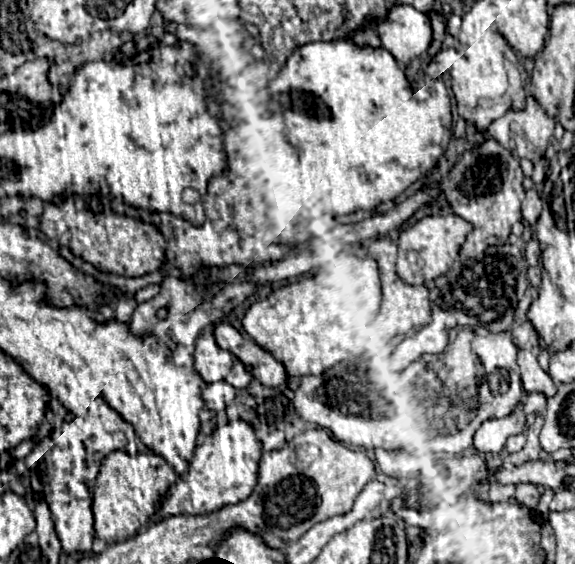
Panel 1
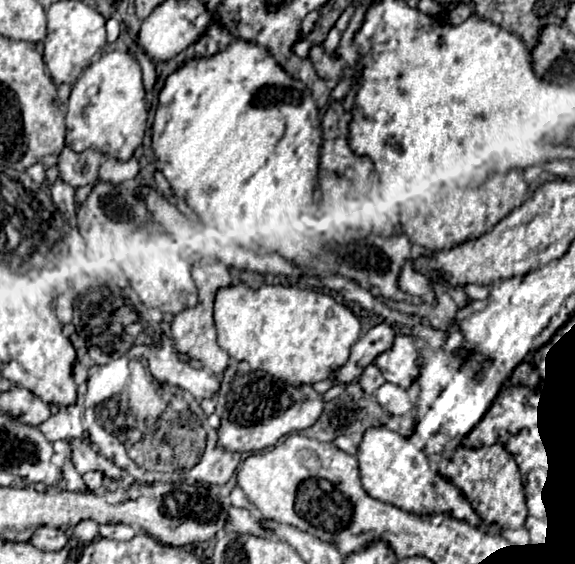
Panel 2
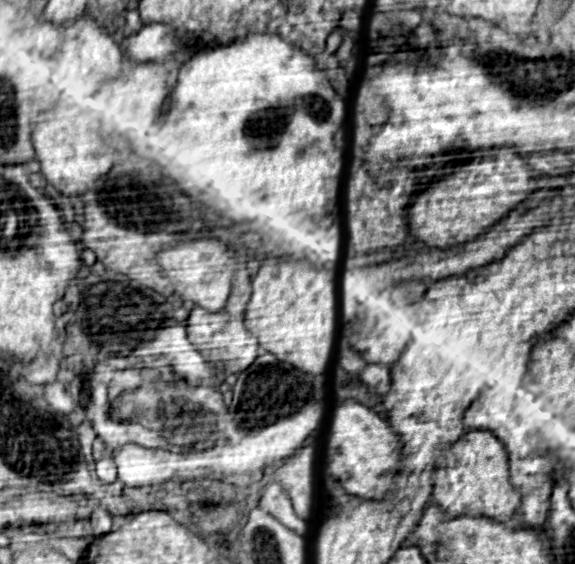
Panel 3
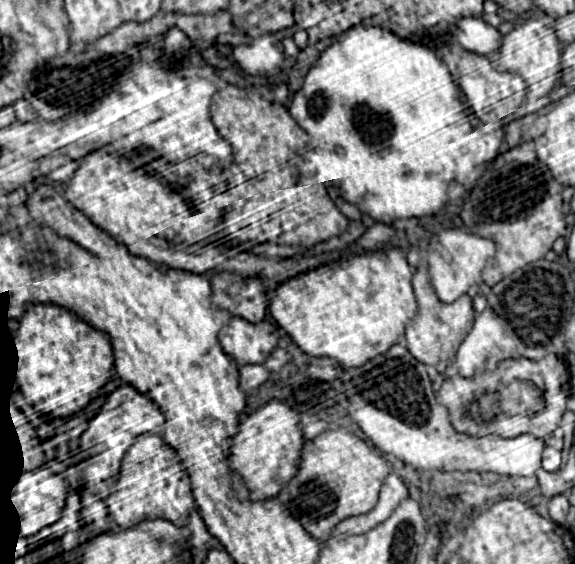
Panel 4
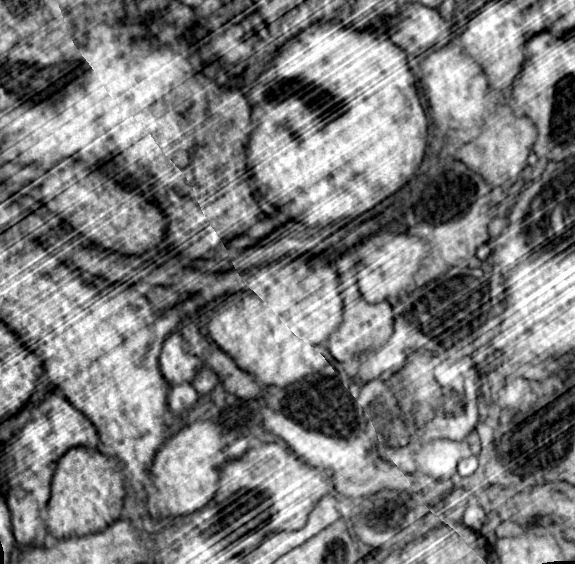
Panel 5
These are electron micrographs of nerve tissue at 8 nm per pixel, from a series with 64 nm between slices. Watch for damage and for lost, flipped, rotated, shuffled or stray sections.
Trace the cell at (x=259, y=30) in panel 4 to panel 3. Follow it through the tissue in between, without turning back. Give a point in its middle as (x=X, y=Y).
(x=350, y=20)

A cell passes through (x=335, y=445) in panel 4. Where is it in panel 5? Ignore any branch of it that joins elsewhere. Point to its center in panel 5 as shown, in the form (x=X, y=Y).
(x=269, y=490)

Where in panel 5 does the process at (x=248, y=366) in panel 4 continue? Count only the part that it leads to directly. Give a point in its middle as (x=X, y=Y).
(x=182, y=398)

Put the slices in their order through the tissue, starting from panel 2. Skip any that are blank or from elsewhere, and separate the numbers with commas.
2, 1, 5, 3, 4

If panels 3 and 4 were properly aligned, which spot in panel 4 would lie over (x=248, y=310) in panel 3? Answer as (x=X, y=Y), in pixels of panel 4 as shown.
(x=416, y=302)

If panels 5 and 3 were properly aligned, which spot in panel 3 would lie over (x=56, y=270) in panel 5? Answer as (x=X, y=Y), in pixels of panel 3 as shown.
(x=513, y=263)

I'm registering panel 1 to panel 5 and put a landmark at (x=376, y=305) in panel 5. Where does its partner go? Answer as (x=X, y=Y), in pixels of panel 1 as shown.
(x=414, y=287)

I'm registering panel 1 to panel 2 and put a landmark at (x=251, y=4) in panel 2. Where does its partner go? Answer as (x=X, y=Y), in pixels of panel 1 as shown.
(x=314, y=9)

